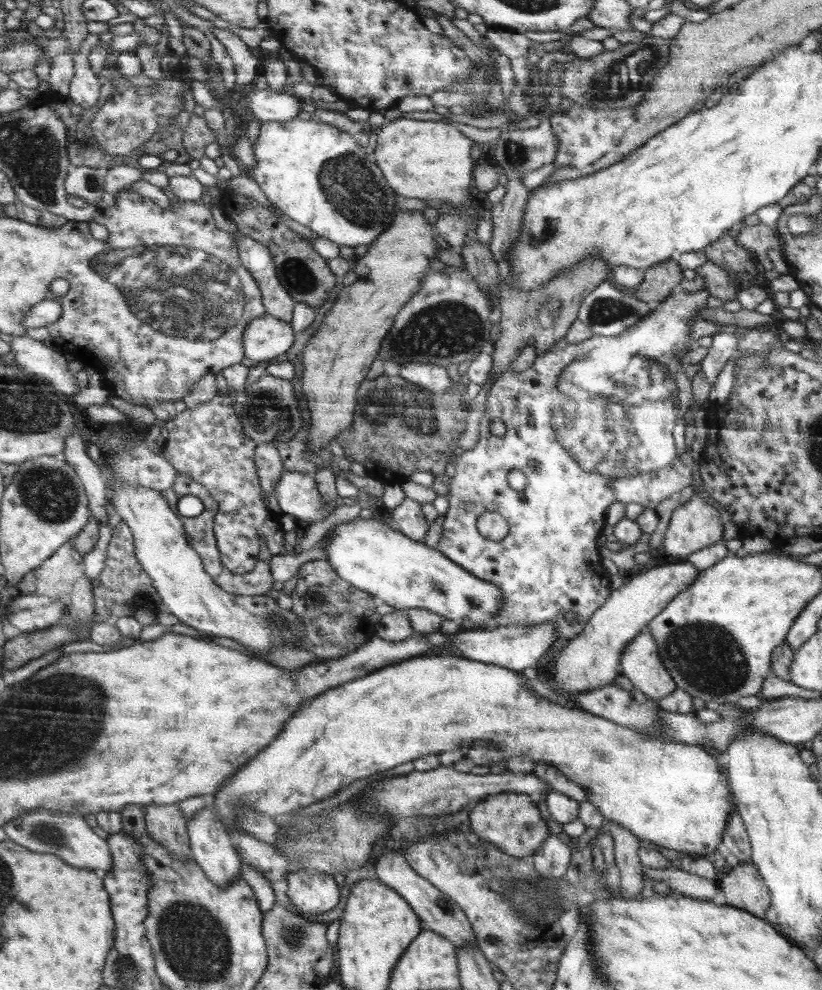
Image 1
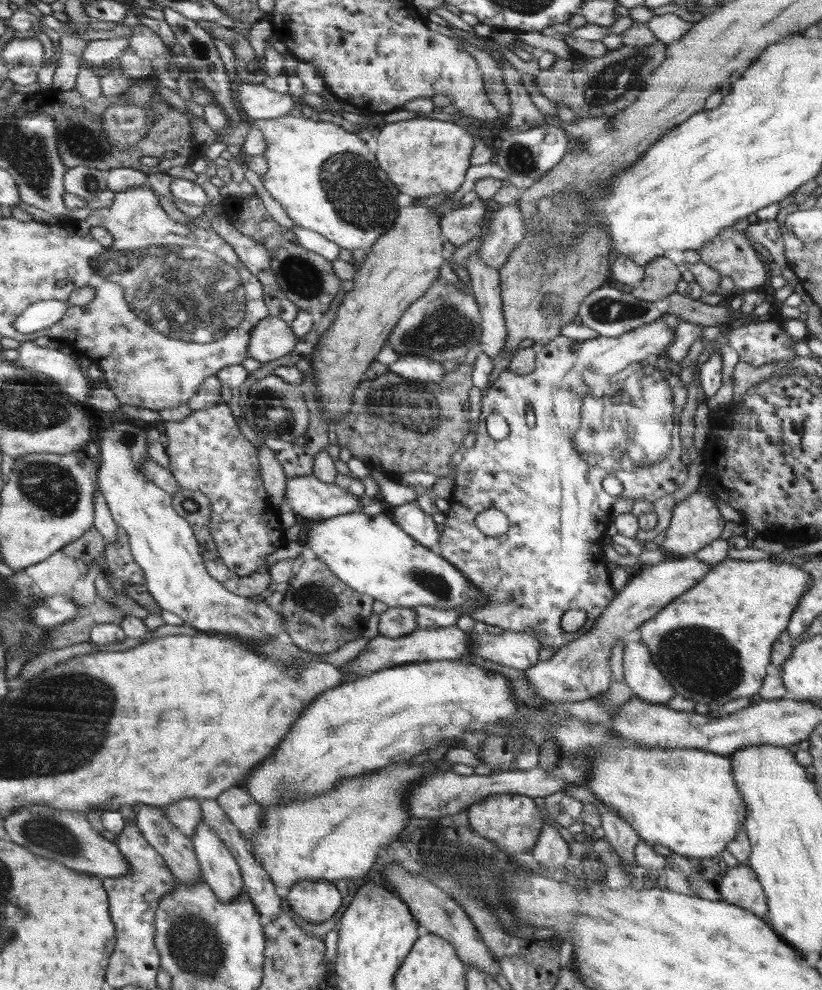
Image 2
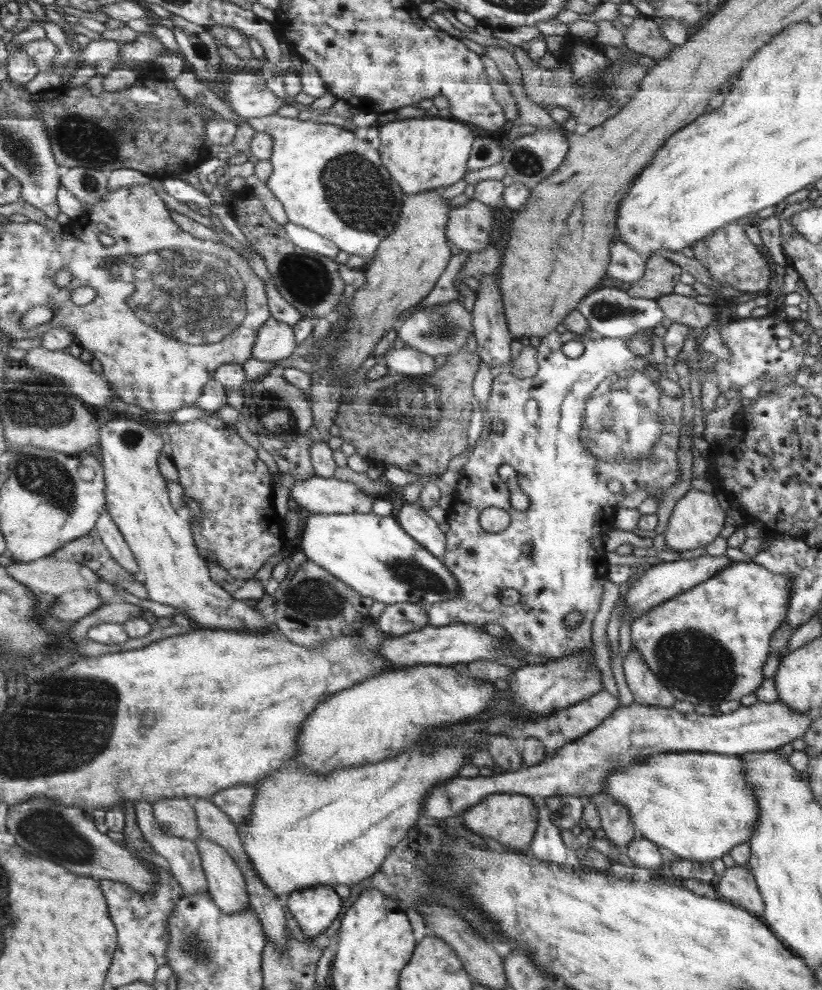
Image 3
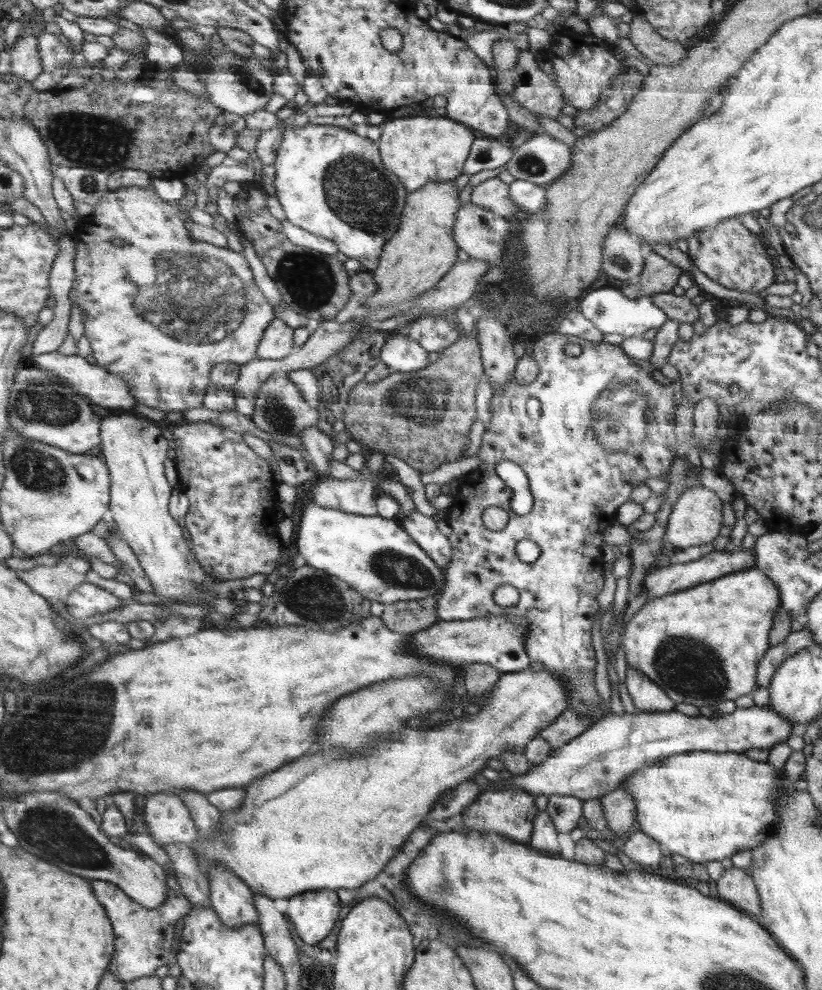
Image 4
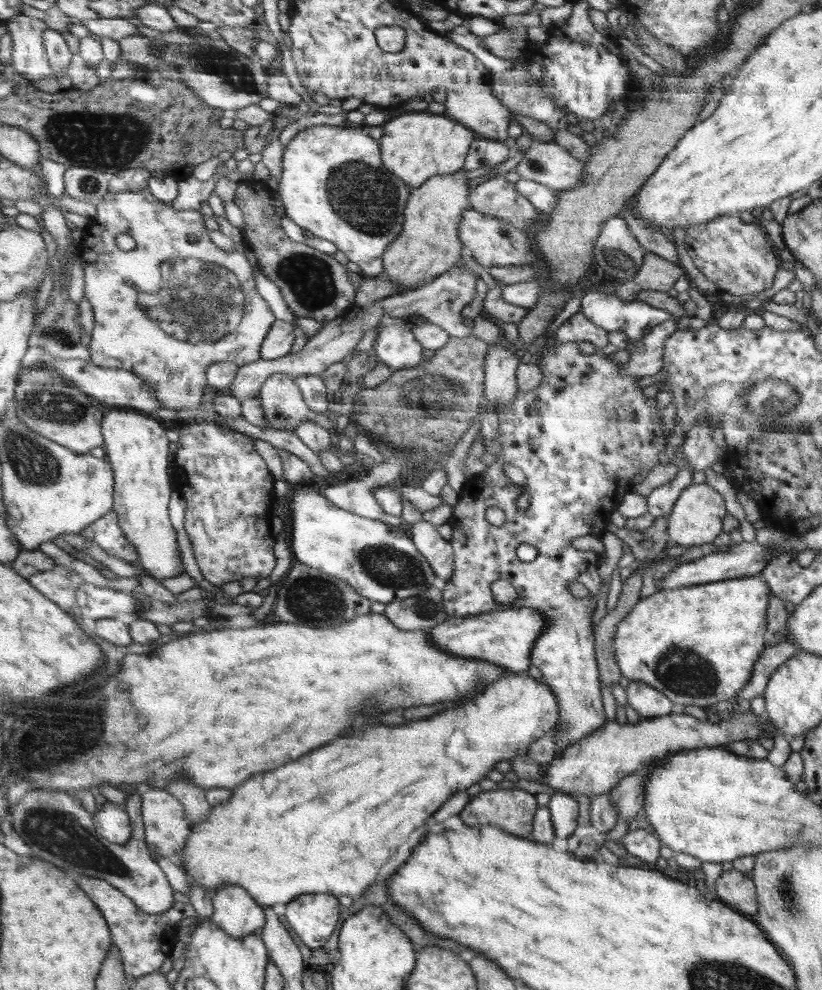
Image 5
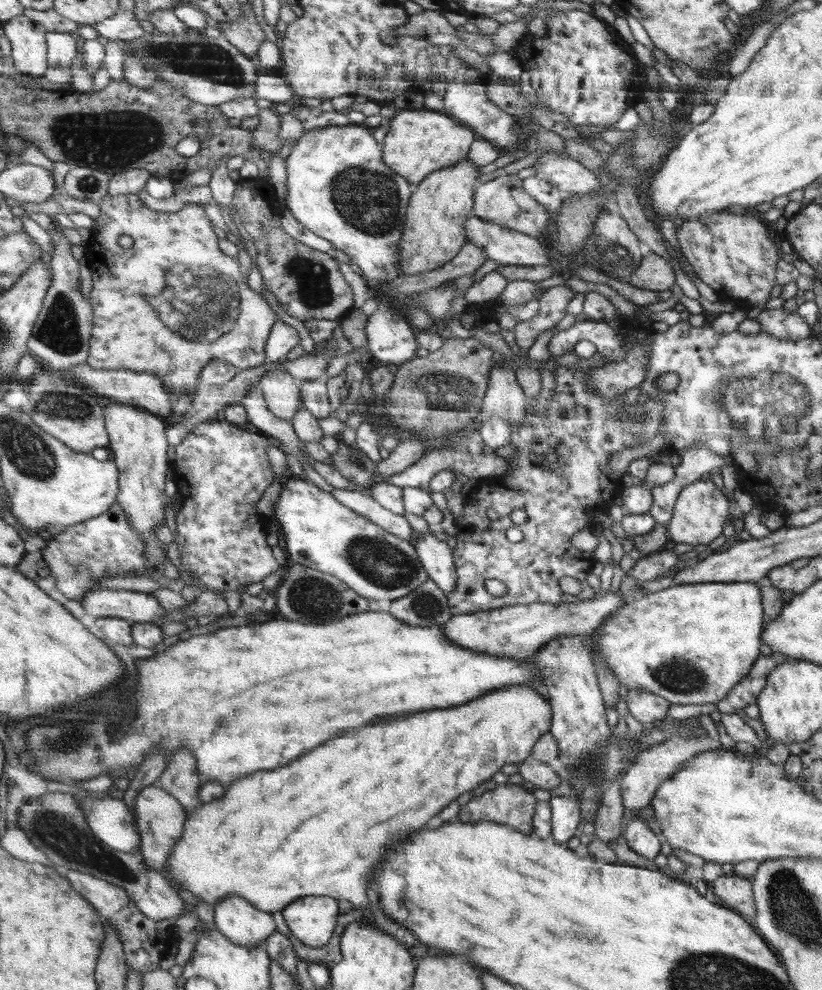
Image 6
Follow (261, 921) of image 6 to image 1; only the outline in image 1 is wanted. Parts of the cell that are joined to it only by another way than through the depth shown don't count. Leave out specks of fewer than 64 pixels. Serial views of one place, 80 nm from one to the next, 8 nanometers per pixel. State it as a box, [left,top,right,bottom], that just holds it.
[187,807,241,887]

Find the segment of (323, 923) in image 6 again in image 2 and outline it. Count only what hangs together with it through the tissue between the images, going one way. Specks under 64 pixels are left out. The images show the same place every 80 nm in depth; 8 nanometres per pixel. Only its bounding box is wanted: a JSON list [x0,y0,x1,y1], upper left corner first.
[286,878,342,923]

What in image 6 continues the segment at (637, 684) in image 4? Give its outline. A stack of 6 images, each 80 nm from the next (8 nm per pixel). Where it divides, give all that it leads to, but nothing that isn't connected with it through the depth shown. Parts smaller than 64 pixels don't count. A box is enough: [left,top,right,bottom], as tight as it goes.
[625,690,671,729]

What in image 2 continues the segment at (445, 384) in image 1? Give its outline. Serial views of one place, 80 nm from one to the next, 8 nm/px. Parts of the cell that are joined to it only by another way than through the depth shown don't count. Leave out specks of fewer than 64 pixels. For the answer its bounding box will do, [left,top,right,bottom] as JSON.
[389,354,445,384]

